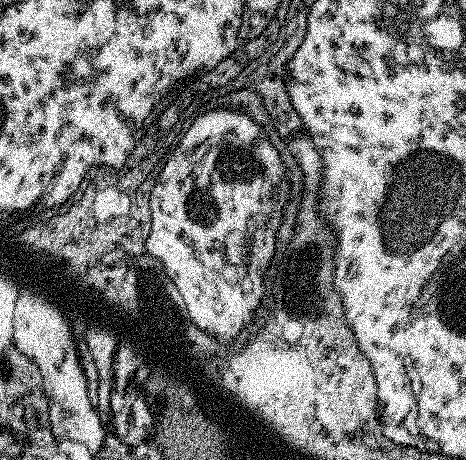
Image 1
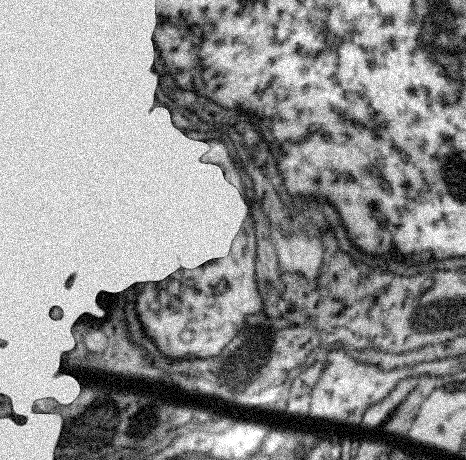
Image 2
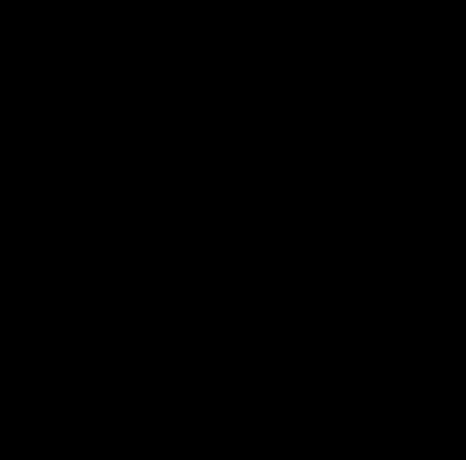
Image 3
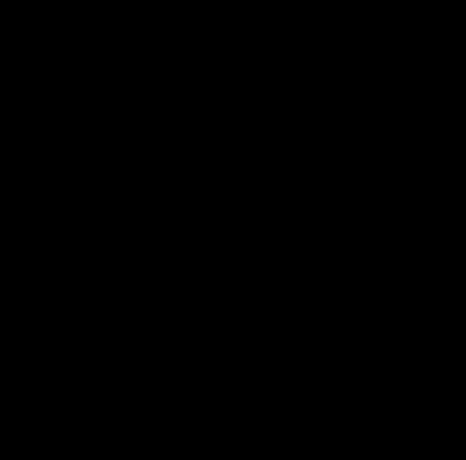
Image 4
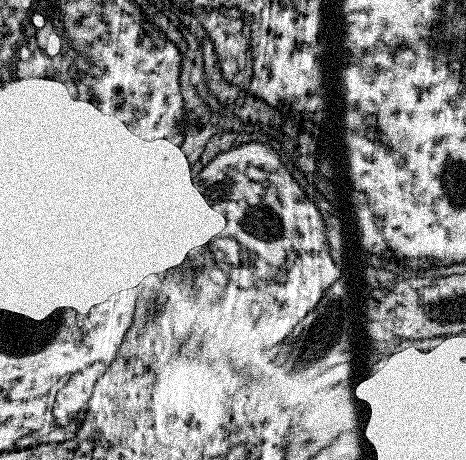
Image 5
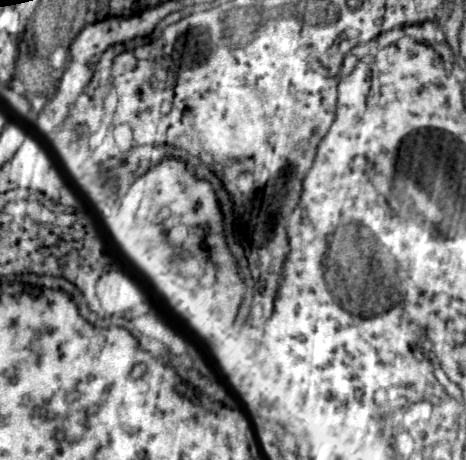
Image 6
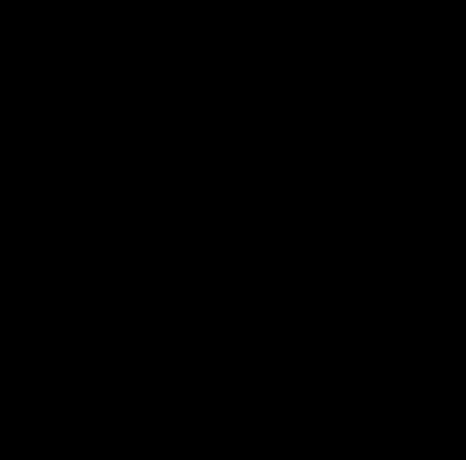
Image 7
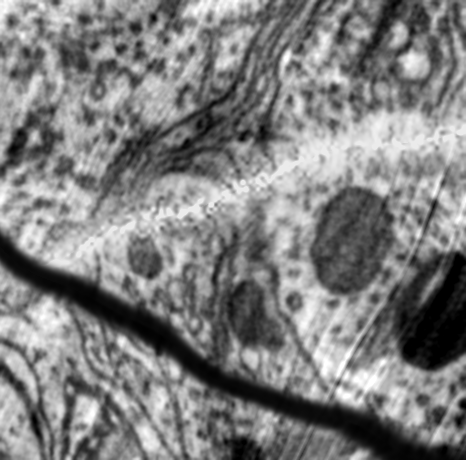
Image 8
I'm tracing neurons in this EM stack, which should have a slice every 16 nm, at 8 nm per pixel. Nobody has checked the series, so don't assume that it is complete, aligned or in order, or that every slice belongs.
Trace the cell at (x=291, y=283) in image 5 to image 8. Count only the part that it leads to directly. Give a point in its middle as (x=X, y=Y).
(x=132, y=254)

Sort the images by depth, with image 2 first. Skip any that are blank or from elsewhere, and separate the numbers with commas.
2, 1, 8, 5, 6

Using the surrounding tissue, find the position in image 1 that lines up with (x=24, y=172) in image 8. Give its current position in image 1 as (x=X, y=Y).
(x=72, y=98)

